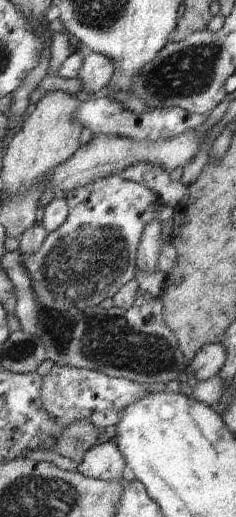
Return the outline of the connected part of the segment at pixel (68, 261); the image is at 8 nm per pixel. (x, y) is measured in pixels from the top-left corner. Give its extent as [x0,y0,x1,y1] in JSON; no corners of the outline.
[22,175,162,311]

